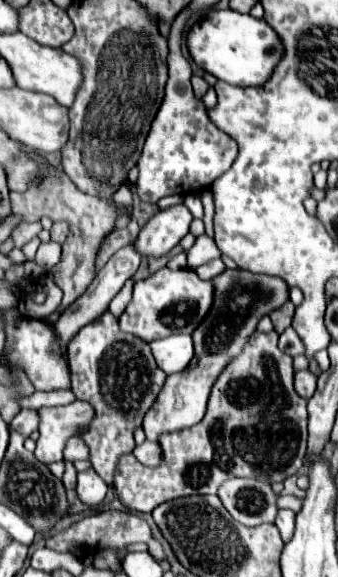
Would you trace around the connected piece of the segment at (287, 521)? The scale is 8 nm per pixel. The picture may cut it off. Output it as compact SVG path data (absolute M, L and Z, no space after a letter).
M281 508L279 510L279 514L277 514L277 518L275 518L275 524L277 524L277 528L279 528L279 532L281 532L281 538L285 544L293 538L293 528L295 528L295 514L291 512L291 510L287 510L287 508Z

